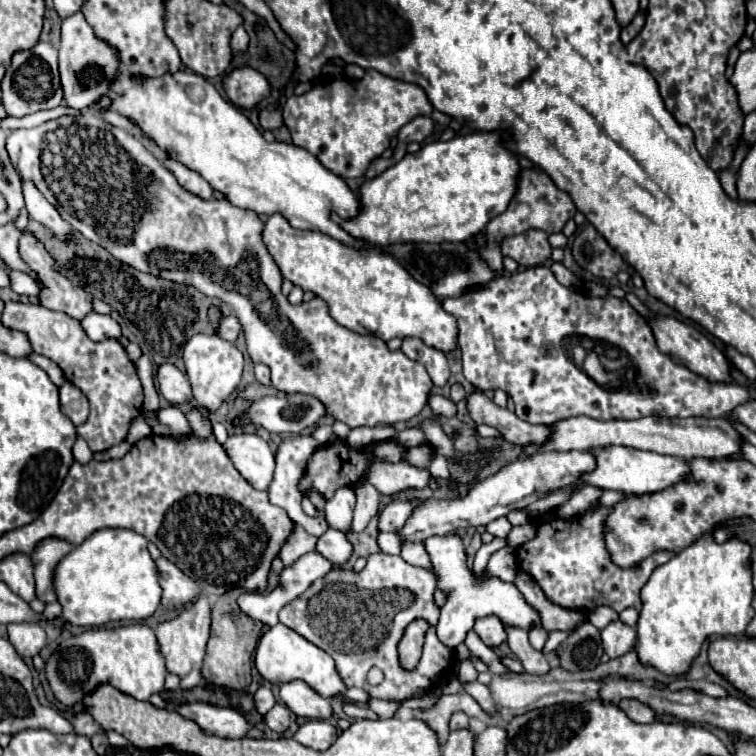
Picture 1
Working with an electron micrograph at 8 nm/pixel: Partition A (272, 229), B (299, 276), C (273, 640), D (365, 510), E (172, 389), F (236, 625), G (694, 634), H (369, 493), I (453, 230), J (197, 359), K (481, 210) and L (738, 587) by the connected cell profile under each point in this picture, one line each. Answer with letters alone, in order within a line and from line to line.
A B
C
D H
E
F
G L
I K
J

